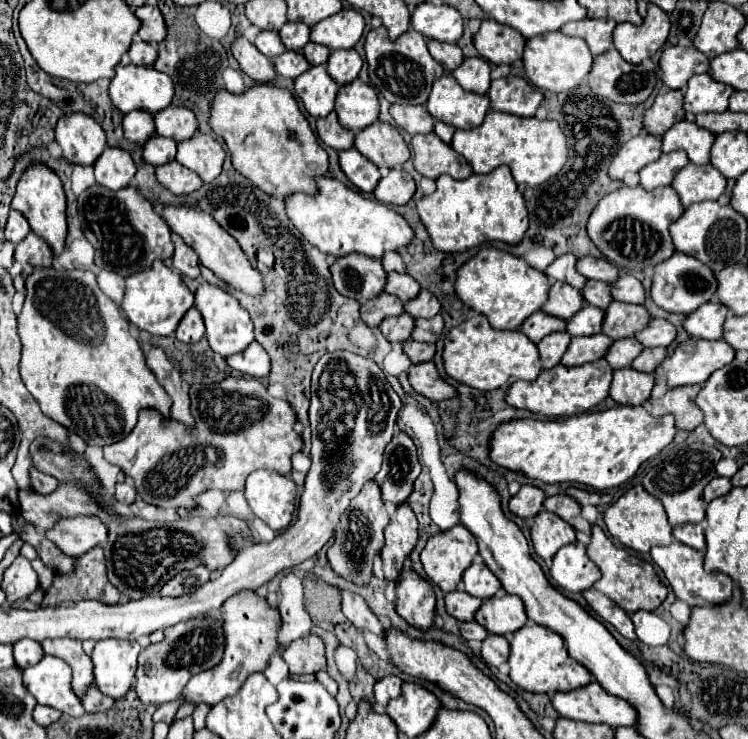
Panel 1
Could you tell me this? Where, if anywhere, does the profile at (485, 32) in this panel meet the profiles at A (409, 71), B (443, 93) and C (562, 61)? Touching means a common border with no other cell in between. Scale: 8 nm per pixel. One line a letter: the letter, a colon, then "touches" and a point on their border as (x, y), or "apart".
A: apart
B: apart
C: touches (523, 49)

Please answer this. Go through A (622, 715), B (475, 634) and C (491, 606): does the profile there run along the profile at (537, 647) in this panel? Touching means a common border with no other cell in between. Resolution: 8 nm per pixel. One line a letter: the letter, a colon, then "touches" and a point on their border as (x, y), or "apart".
A: touches (571, 690)
B: apart
C: touches (519, 629)

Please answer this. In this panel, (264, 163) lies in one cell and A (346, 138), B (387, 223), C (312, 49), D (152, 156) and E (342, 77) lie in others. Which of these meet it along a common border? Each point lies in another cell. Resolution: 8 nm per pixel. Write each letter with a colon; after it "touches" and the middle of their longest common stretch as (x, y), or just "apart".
A: touches (318, 137)
B: touches (306, 192)
C: apart
D: apart
E: apart

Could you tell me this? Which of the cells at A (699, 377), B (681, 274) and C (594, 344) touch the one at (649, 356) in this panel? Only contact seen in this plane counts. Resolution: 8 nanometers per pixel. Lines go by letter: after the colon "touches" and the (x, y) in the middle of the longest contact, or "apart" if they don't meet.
A: touches (661, 361)
B: apart
C: apart

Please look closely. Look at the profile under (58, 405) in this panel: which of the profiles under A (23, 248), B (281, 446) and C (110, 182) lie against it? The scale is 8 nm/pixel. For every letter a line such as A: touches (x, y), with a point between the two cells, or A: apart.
A: touches (38, 267)
B: touches (136, 424)
C: apart

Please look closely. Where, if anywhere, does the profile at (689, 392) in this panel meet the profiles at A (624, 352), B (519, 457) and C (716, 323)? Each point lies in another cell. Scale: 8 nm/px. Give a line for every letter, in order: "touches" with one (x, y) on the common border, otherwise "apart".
A: apart
B: touches (662, 416)
C: apart

